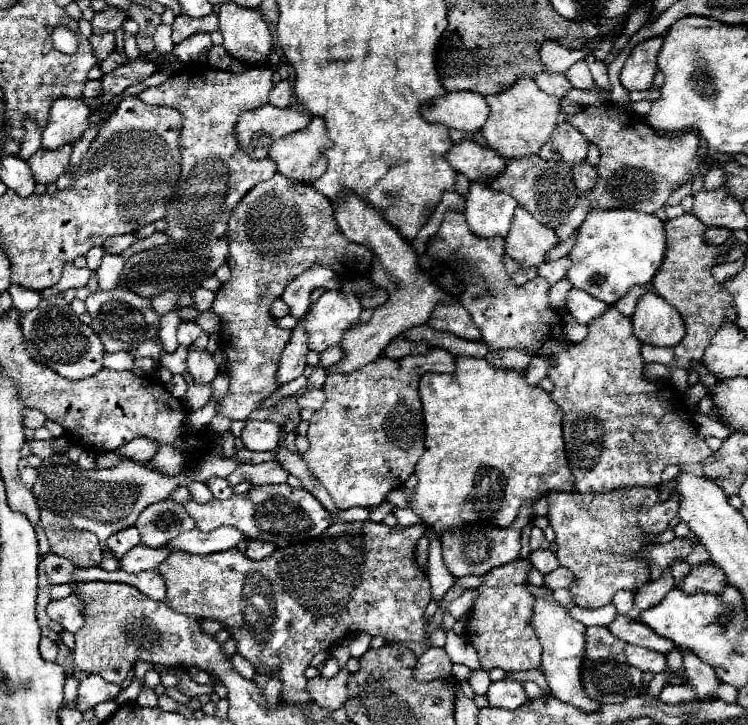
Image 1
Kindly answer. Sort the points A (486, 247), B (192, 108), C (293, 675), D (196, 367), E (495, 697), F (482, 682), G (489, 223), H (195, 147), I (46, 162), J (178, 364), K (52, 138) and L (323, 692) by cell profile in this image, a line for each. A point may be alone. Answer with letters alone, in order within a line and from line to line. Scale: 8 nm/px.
A
B H
C
D
E
F
G
I
J
K
L

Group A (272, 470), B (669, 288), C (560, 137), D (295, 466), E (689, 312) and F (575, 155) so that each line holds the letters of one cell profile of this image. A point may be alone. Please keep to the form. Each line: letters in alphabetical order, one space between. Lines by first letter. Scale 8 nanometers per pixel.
A
B E
C F
D

